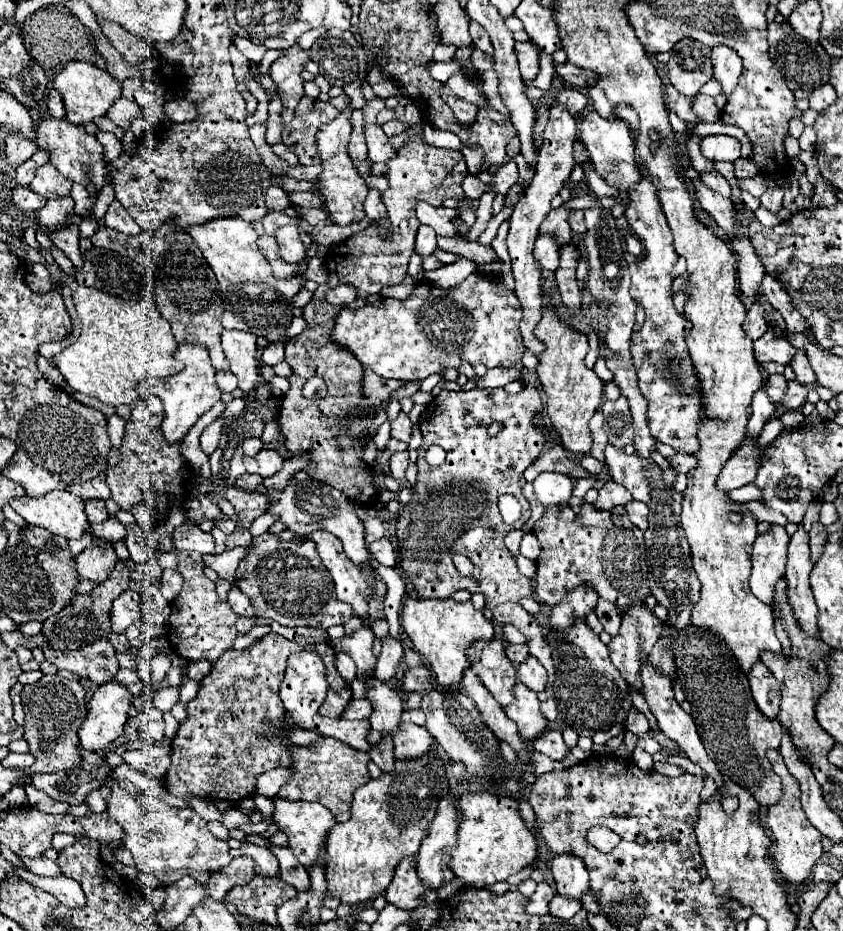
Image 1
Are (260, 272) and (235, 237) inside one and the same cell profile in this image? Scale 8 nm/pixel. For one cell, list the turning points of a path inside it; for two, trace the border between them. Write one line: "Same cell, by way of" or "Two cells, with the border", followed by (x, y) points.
Same cell, by way of (242, 258)

